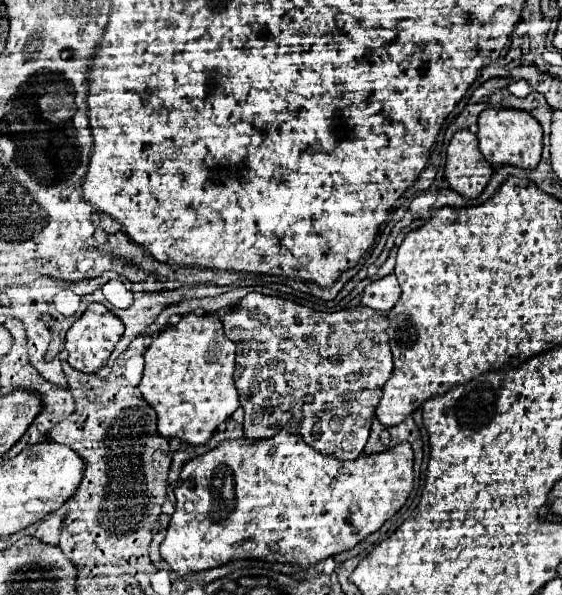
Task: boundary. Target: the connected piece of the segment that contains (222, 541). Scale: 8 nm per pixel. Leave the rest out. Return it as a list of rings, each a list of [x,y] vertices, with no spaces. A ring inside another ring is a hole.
[[[286,431],[276,433],[272,439],[264,441],[250,441],[250,439],[236,439],[236,441],[224,441],[216,449],[204,453],[202,457],[196,457],[188,461],[180,473],[180,481],[174,489],[176,495],[176,511],[170,517],[170,527],[166,531],[166,539],[162,541],[160,553],[166,563],[176,571],[178,577],[184,577],[188,573],[196,571],[206,571],[214,569],[220,565],[226,565],[234,559],[258,559],[258,561],[268,561],[268,563],[292,563],[302,569],[308,569],[310,565],[316,565],[318,561],[324,561],[332,555],[338,555],[342,551],[348,551],[356,547],[360,541],[364,541],[370,533],[376,533],[396,511],[402,509],[406,499],[412,493],[412,481],[414,481],[414,471],[412,471],[412,447],[408,443],[396,445],[390,451],[378,453],[378,455],[360,455],[356,461],[340,461],[334,457],[326,457],[318,453],[316,449],[308,447],[302,437],[290,435]]]

